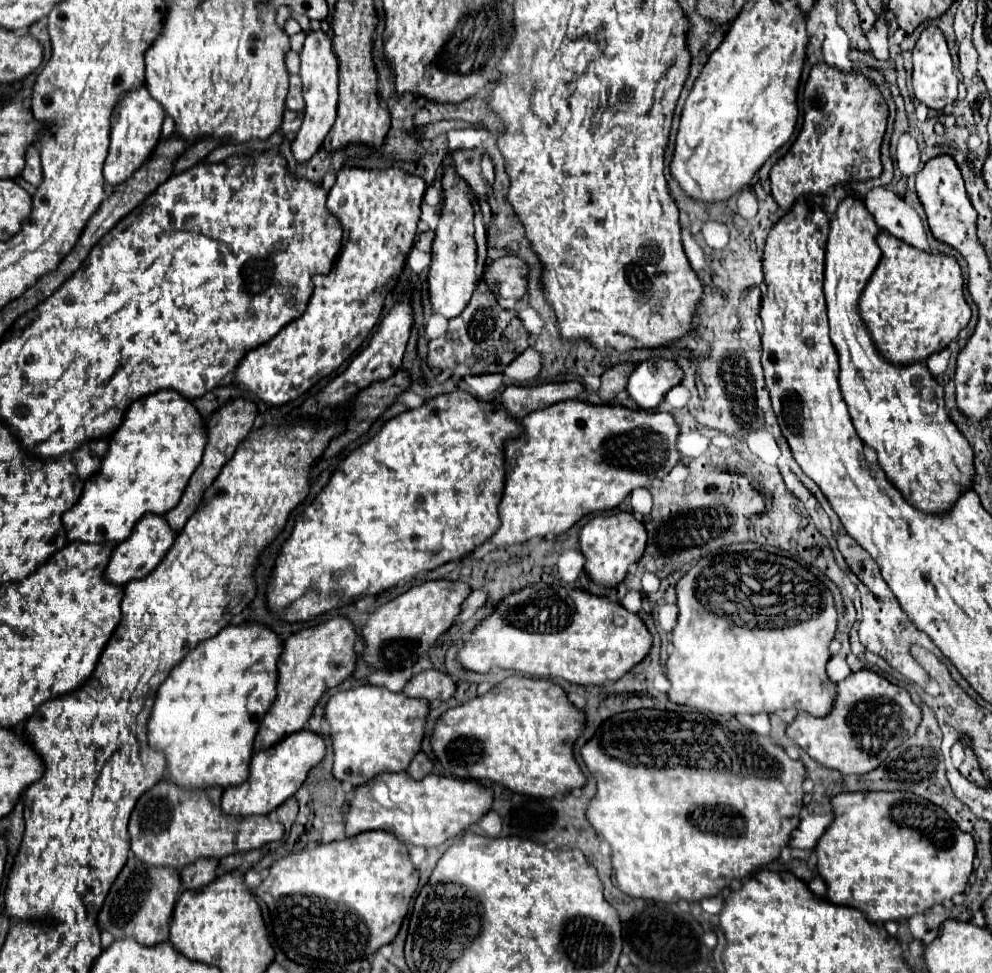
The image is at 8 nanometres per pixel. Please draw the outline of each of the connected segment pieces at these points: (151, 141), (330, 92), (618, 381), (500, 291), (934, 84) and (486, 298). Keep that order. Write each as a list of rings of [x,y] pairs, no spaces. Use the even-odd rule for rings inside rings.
[[[138,88],[134,92],[128,92],[116,106],[116,112],[112,112],[112,134],[110,134],[110,150],[108,158],[104,162],[104,180],[110,186],[118,186],[124,180],[132,178],[132,174],[146,164],[146,160],[154,154],[160,132],[164,122],[164,108],[148,96],[146,88]]]
[[[316,30],[308,32],[304,48],[300,52],[300,78],[302,78],[302,96],[304,96],[304,120],[302,126],[292,142],[292,154],[298,164],[308,162],[318,148],[322,146],[322,140],[330,132],[334,120],[336,120],[336,98],[338,98],[338,60],[332,54],[332,40],[326,32]]]
[[[618,364],[618,366],[610,368],[610,370],[606,370],[602,374],[602,386],[598,390],[598,396],[604,402],[612,402],[612,398],[626,388],[626,382],[628,382],[632,370],[634,370],[632,364]]]
[[[502,256],[484,268],[486,286],[500,298],[522,298],[526,294],[528,266],[518,256]]]
[[[928,26],[920,34],[914,46],[914,52],[912,52],[912,66],[914,66],[912,68],[912,88],[914,88],[914,96],[918,102],[926,104],[932,110],[944,110],[946,106],[954,104],[958,96],[958,76],[954,72],[954,64],[952,64],[948,46],[946,46],[946,38],[938,28]]]
[[[480,284],[468,308],[448,322],[446,332],[428,342],[428,366],[436,370],[450,370],[454,378],[480,376],[480,374],[502,374],[504,368],[520,356],[528,346],[528,332],[522,322],[508,310],[498,306],[498,298]]]

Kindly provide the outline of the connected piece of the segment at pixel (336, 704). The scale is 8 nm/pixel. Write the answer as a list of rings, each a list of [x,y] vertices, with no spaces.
[[[366,684],[334,694],[324,706],[324,720],[330,724],[334,748],[334,778],[360,786],[376,774],[406,770],[408,760],[420,750],[426,714],[426,700],[408,698],[402,692],[394,694],[382,686]]]

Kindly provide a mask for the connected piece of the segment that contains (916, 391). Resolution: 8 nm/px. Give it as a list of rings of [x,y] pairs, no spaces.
[[[852,198],[840,202],[834,218],[830,220],[830,238],[826,246],[824,268],[824,294],[828,304],[830,340],[836,346],[840,358],[840,388],[860,440],[876,450],[878,464],[884,468],[888,480],[902,492],[902,496],[906,496],[910,504],[914,504],[922,512],[942,512],[958,500],[958,492],[964,492],[964,488],[972,488],[972,448],[968,440],[962,436],[962,432],[952,424],[944,408],[944,388],[928,372],[926,364],[888,364],[888,360],[878,352],[860,316],[860,294],[882,256],[876,244],[876,234],[876,222],[872,220],[872,216],[868,216],[868,210],[862,202]]]

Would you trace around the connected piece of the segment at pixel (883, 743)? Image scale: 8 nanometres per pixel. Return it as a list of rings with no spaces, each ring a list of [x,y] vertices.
[[[858,670],[838,682],[838,692],[828,716],[816,718],[808,712],[798,712],[794,722],[786,726],[786,736],[818,764],[842,774],[862,776],[878,768],[896,746],[916,732],[918,724],[920,708],[910,700],[904,688],[890,684],[872,670]]]

